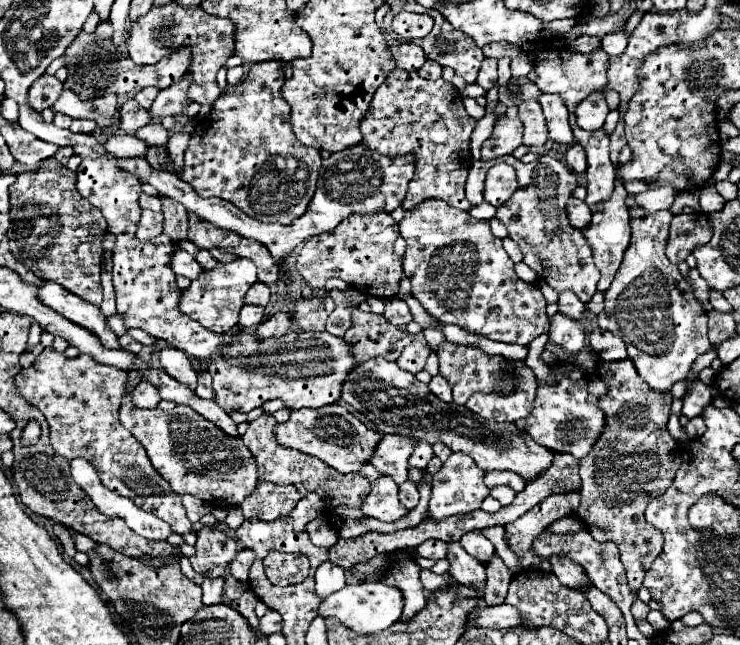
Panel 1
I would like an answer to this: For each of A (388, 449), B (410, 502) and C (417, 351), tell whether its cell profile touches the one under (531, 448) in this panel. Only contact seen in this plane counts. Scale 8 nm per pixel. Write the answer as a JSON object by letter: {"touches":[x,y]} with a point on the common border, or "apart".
{"A":{"touches":[401,436]},"B":"apart","C":{"touches":[404,369]}}

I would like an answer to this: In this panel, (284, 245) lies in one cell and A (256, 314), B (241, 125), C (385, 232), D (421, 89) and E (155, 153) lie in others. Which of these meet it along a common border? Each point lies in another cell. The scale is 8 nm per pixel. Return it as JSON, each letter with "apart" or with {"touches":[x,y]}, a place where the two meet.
{"A":"apart","B":{"touches":[247,213]},"C":{"touches":[348,217]},"D":{"touches":[396,156]},"E":{"touches":[152,166]}}

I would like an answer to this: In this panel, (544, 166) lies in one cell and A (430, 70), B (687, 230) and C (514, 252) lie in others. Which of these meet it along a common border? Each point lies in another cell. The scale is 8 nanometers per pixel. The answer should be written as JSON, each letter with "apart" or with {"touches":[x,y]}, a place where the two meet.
{"A":"apart","B":"apart","C":{"touches":[518,245]}}

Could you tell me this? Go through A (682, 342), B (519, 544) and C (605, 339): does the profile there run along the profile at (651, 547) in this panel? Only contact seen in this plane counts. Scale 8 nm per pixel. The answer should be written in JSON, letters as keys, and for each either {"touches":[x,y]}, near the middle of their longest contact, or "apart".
{"A":{"touches":[644,380]},"B":{"touches":[579,502]},"C":{"touches":[612,361]}}

